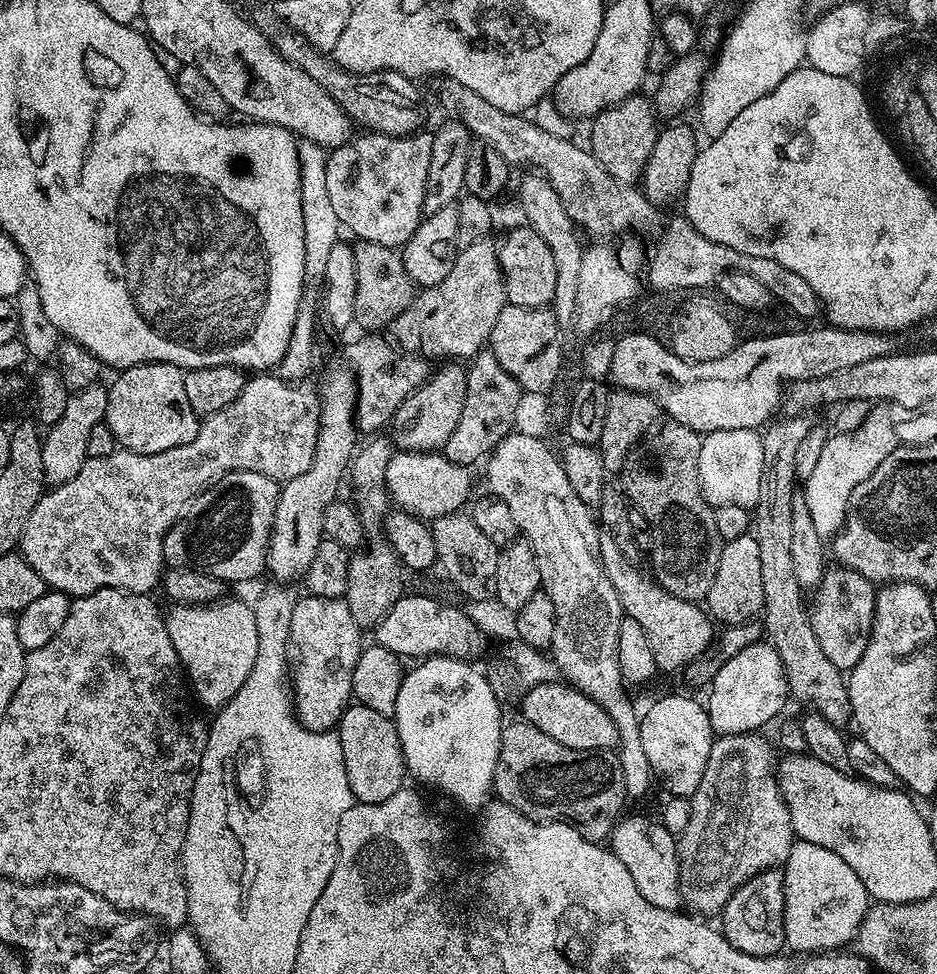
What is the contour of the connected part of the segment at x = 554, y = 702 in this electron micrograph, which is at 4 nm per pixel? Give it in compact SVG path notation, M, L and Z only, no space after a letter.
M553 682L539 684L524 695L519 701L518 708L522 715L523 723L538 726L542 734L550 734L554 742L562 742L562 746L570 746L570 750L590 750L603 753L612 750L620 743L618 726L614 726L614 718L598 706L586 694L573 688L567 682Z

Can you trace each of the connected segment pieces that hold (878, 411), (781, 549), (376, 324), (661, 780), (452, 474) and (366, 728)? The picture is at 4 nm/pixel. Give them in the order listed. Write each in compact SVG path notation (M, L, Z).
M846 400L835 409L837 436L829 435L822 446L822 455L814 462L814 470L803 481L802 495L810 510L810 518L814 522L814 530L825 538L831 538L844 527L846 510L850 502L850 494L854 486L866 482L886 458L898 446L892 414L887 407L876 406L864 420L865 401Z
M807 415L776 418L763 429L762 442L762 486L758 486L758 502L754 509L754 519L750 532L756 537L759 547L759 561L762 562L762 611L763 631L767 639L778 650L786 674L789 693L796 696L811 711L817 712L826 722L841 730L849 727L852 707L848 697L848 682L845 673L830 658L826 658L818 637L814 635L808 617L806 596L798 578L794 578L792 545L792 483L798 480L796 459L802 438L814 426Z
M369 240L359 241L353 247L352 253L356 263L356 289L354 290L355 323L357 325L361 324L364 330L387 329L394 322L394 318L398 318L398 314L402 314L402 310L406 310L406 306L410 306L414 295L414 285L406 274L401 253L395 248L378 246L378 242L370 242Z
M664 696L645 713L643 711L640 733L642 750L650 762L653 777L668 792L666 794L692 797L702 780L714 739L707 707L688 696Z
M393 451L386 465L386 486L391 503L401 512L409 512L425 522L431 522L461 511L469 503L472 492L472 476L467 467L450 462L443 451L405 452Z
M352 702L340 714L338 731L342 742L342 762L346 762L346 782L350 782L353 801L362 804L386 802L386 798L398 794L398 790L405 787L404 751L402 750L402 742L398 738L398 730L393 717L378 714L378 710L370 710L370 706L365 704Z

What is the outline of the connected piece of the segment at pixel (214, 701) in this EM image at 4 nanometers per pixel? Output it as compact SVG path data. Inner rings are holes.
M221 598L211 604L182 604L166 616L166 630L190 681L190 688L211 710L219 710L238 694L254 658L258 658L258 622L251 603Z

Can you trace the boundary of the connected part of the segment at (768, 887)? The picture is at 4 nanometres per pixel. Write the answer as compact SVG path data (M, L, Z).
M779 867L766 868L754 874L726 902L722 913L724 937L738 950L755 956L774 956L785 947L784 942L784 873Z

